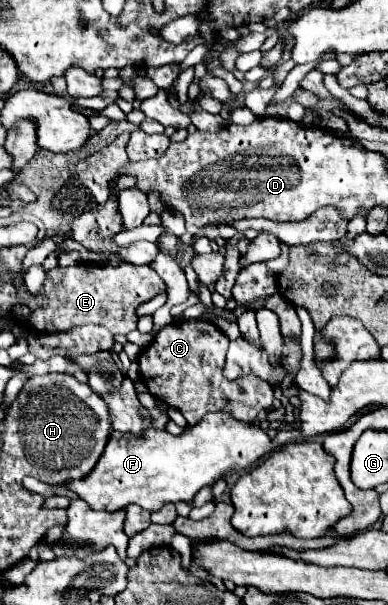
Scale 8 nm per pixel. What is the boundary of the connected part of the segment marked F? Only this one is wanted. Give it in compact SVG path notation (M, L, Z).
M211 414L201 420L197 426L189 426L183 434L171 436L165 430L147 430L143 436L113 432L109 444L99 458L99 464L83 476L83 480L69 480L63 484L65 488L73 490L81 500L85 500L95 510L121 510L129 504L139 504L147 510L159 510L169 502L189 502L193 500L195 492L207 484L213 484L231 468L249 468L253 462L263 458L271 452L271 438L253 424L241 424L231 420L229 414Z

